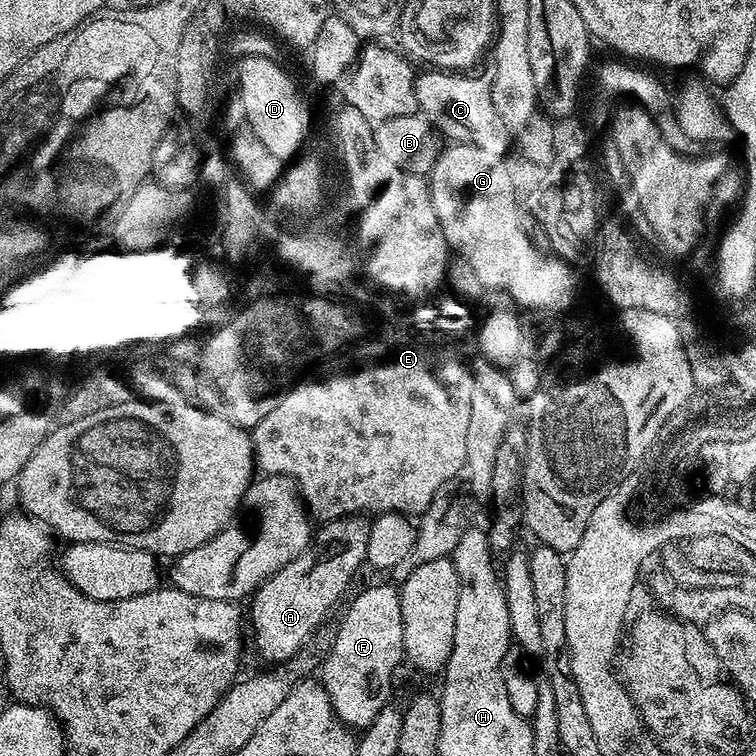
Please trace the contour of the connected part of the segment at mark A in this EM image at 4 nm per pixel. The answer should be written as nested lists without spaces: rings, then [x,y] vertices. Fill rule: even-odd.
[[[363,515],[329,520],[315,533],[308,549],[271,576],[250,597],[250,632],[256,635],[256,652],[265,665],[280,664],[298,654],[300,647],[319,627],[327,625],[328,615],[349,595],[348,583],[366,564],[369,521]]]

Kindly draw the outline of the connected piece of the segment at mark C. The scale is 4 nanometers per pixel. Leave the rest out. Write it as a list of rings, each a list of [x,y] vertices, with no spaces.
[[[435,70],[436,72],[423,72],[421,71],[416,78],[416,97],[418,98],[418,112],[419,115],[424,116],[426,119],[432,123],[433,128],[436,129],[437,133],[441,137],[447,138],[452,142],[459,142],[461,144],[473,144],[474,146],[482,146],[482,150],[494,150],[494,154],[499,156],[504,156],[507,153],[507,148],[509,144],[510,148],[510,133],[506,122],[502,122],[502,118],[496,112],[496,107],[494,106],[494,98],[492,97],[492,77],[491,75],[485,74],[485,76],[464,76],[468,74],[461,74],[456,70]]]

